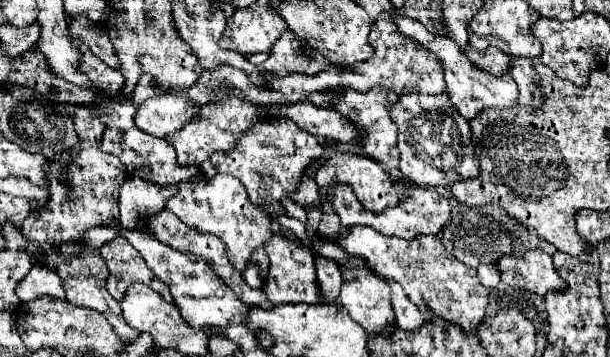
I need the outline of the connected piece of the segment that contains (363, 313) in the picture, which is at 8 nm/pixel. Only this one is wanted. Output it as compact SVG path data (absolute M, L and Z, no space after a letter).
M274 215L274 217L270 218L282 227L290 229L300 240L312 247L316 253L332 257L334 261L338 261L342 265L342 279L344 279L344 283L342 283L342 293L340 293L338 301L350 313L350 317L366 329L368 335L386 335L386 333L390 333L390 329L394 325L394 309L390 305L390 289L388 289L386 283L382 283L378 279L378 275L374 271L370 271L370 267L366 265L364 259L348 255L346 251L342 251L332 241L320 241L318 237L308 237L305 225L295 218L286 215L284 217Z

